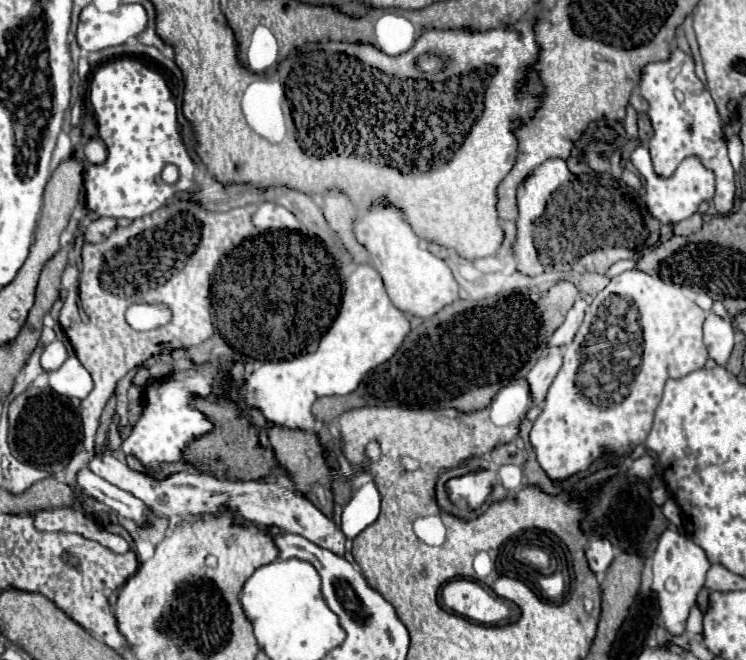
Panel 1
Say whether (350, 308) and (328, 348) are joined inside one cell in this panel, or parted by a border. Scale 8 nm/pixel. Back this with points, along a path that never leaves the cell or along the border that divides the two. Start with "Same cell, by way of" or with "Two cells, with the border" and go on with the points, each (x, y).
Same cell, by way of (340, 327)

